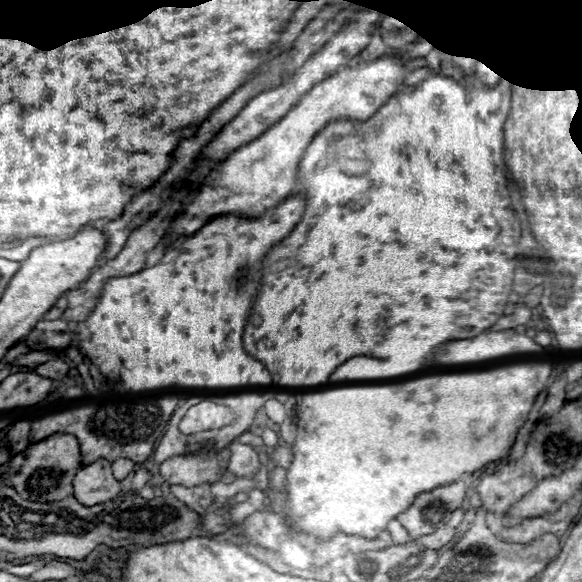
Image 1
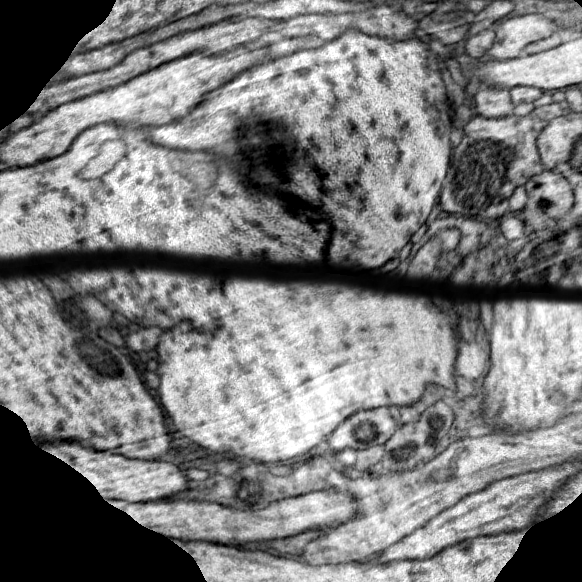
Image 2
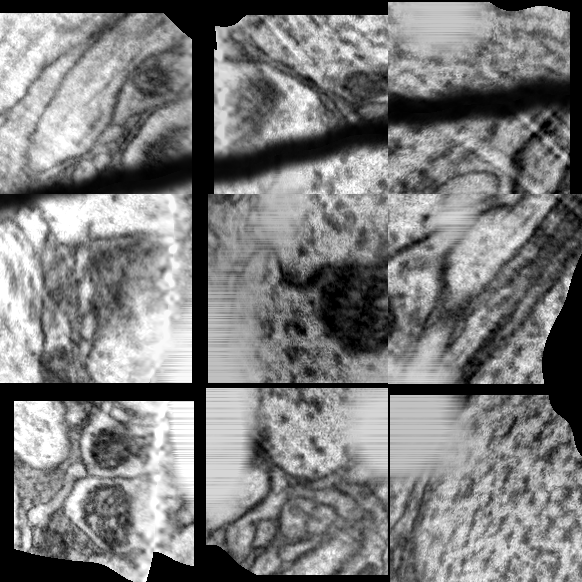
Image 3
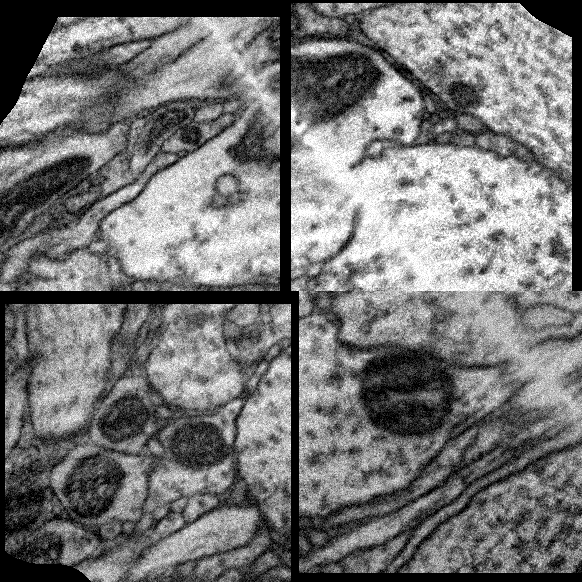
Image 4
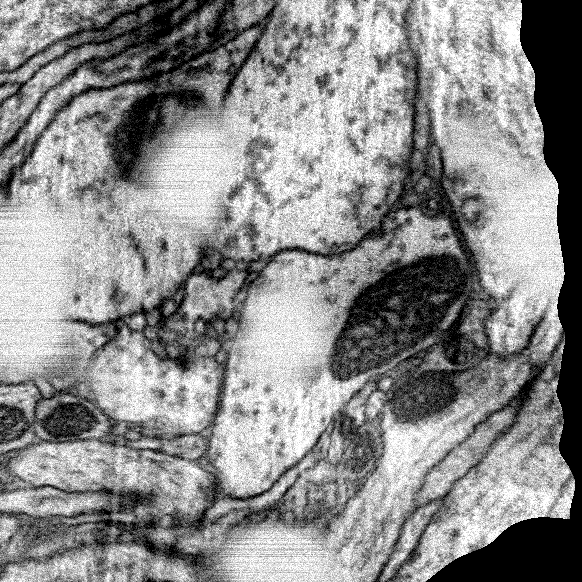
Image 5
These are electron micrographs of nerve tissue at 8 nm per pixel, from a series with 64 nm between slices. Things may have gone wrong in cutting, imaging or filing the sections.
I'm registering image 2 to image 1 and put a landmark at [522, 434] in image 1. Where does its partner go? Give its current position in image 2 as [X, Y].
[262, 461]

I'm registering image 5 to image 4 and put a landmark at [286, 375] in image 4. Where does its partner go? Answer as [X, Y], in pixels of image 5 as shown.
[152, 285]

